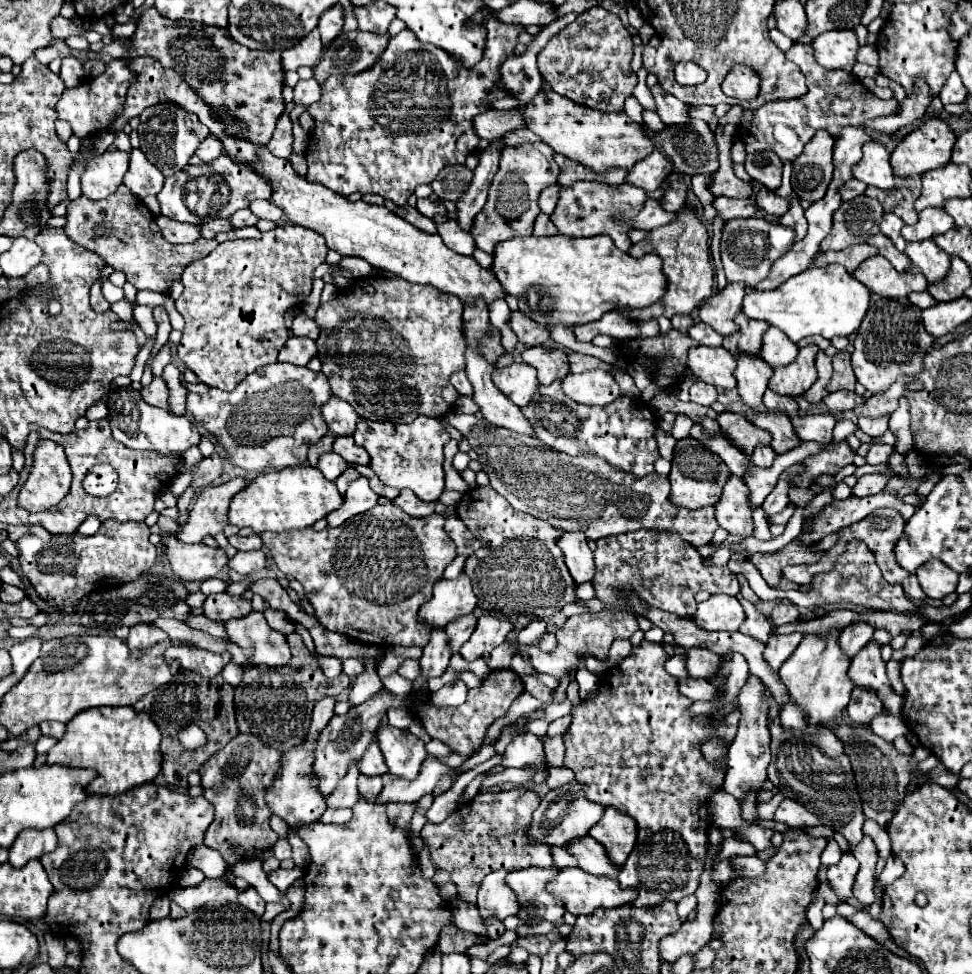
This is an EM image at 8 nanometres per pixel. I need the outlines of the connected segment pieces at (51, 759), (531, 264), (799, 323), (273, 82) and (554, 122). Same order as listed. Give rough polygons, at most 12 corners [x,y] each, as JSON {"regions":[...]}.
{"regions":[[[133,707],[75,715],[47,765],[97,769],[119,795],[161,771],[161,733]],[[607,235],[517,237],[491,271],[543,327],[649,307],[659,255]],[[841,265],[809,267],[743,313],[793,343],[849,337],[871,291]],[[151,7],[103,51],[55,41],[39,63],[149,55],[267,145],[285,111],[279,51]],[[539,89],[525,125],[603,175],[631,169],[655,141],[623,111]]]}

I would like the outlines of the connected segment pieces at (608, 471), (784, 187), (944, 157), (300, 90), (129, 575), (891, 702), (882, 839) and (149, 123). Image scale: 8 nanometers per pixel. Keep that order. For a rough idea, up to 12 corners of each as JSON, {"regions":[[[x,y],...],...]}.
{"regions":[[[483,423],[465,435],[513,509],[589,539],[711,543],[669,479]],[[792,163],[783,165],[782,184],[774,193],[789,198],[791,187]],[[929,119],[899,141],[899,177],[947,165],[953,129]],[[315,79],[295,85],[293,101],[311,105],[321,97]],[[145,523],[91,537],[3,525],[37,595],[63,615],[157,557]],[[869,641],[853,657],[849,677],[875,689],[891,715],[903,699],[891,691],[881,645]],[[867,819],[863,831],[872,837],[879,857],[892,855],[885,827]],[[173,103],[139,115],[139,149],[165,177],[209,129]]]}

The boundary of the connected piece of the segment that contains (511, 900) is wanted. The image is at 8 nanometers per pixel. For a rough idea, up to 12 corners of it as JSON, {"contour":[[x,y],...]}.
{"contour":[[493,871],[479,887],[481,917],[517,915],[507,871]]}

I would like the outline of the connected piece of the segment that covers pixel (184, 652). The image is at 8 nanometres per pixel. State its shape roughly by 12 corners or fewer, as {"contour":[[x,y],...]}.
{"contour":[[173,645],[165,657],[205,679],[217,677],[231,661],[189,645]]}

